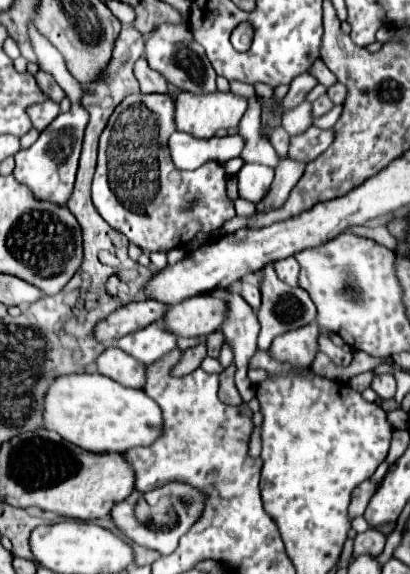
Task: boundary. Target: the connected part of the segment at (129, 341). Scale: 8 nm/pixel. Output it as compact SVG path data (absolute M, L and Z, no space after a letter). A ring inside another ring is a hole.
M158 321L158 325L148 325L146 329L122 337L118 341L118 347L144 365L152 365L170 351L178 349L178 335L164 329Z

